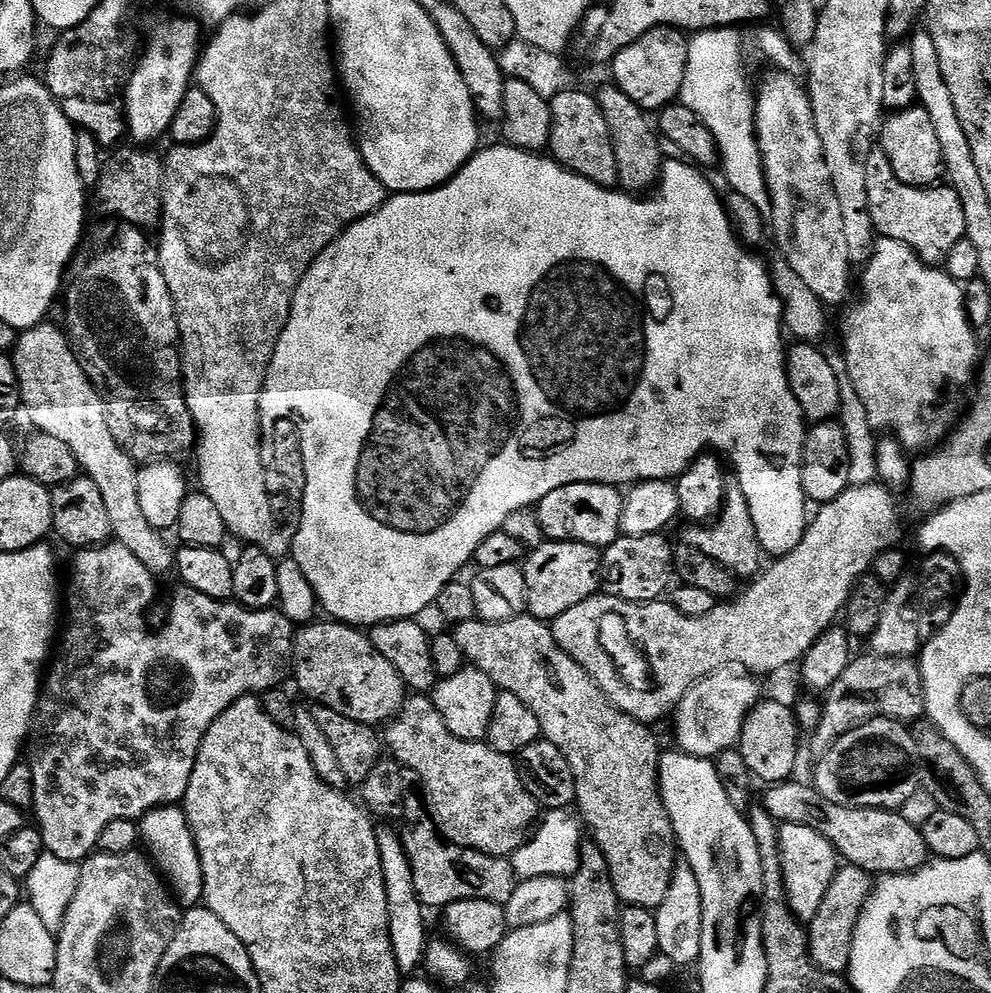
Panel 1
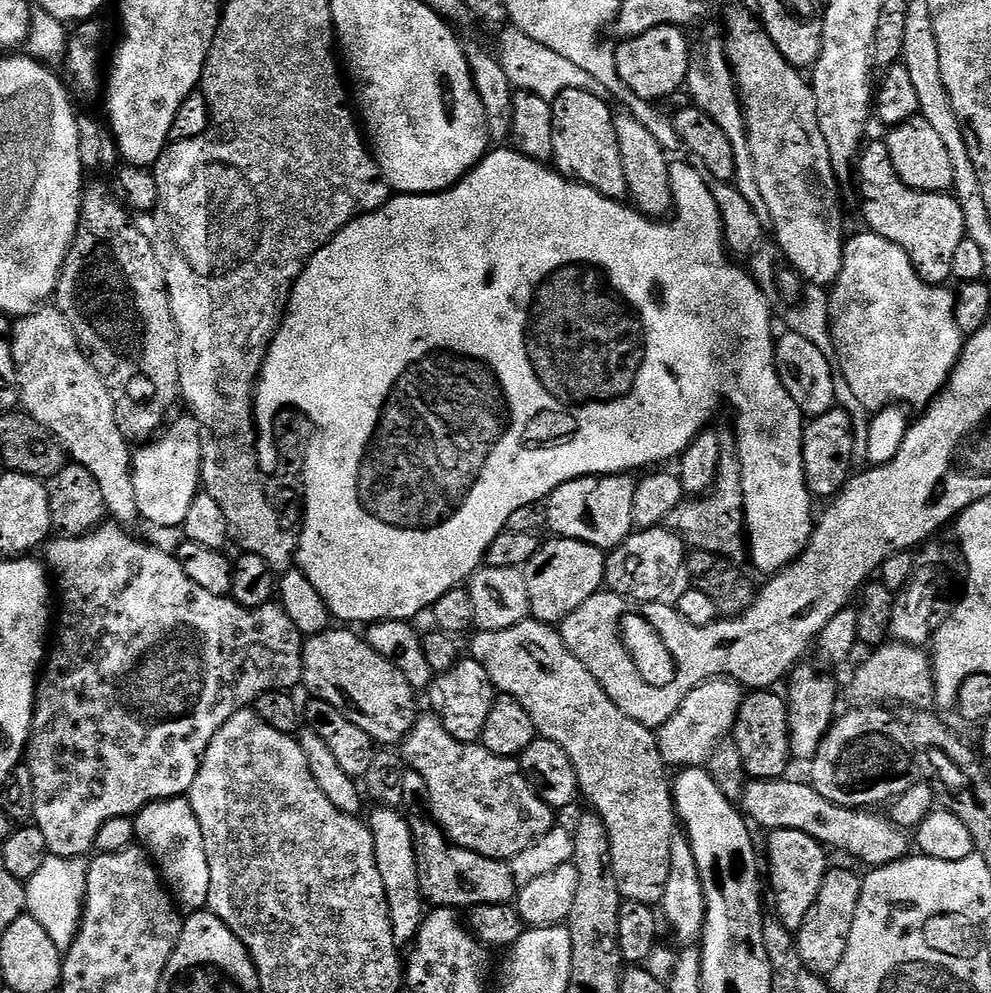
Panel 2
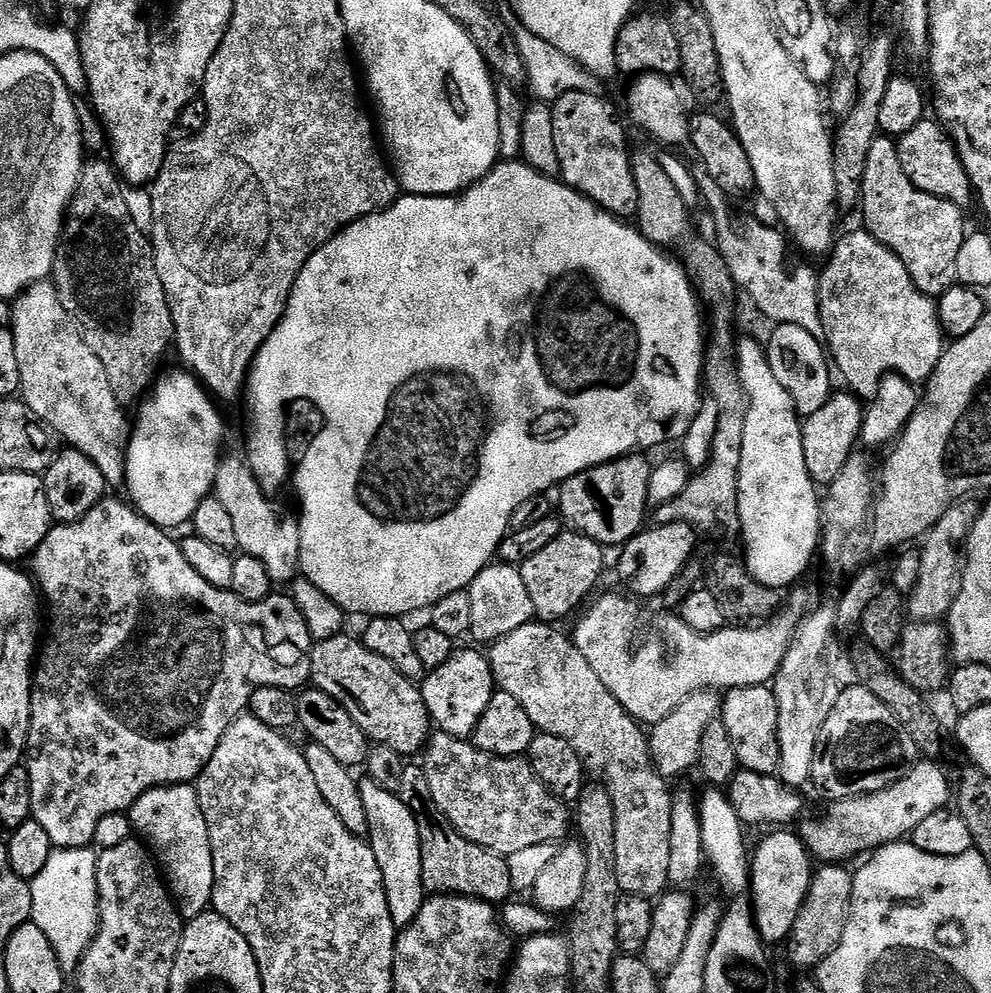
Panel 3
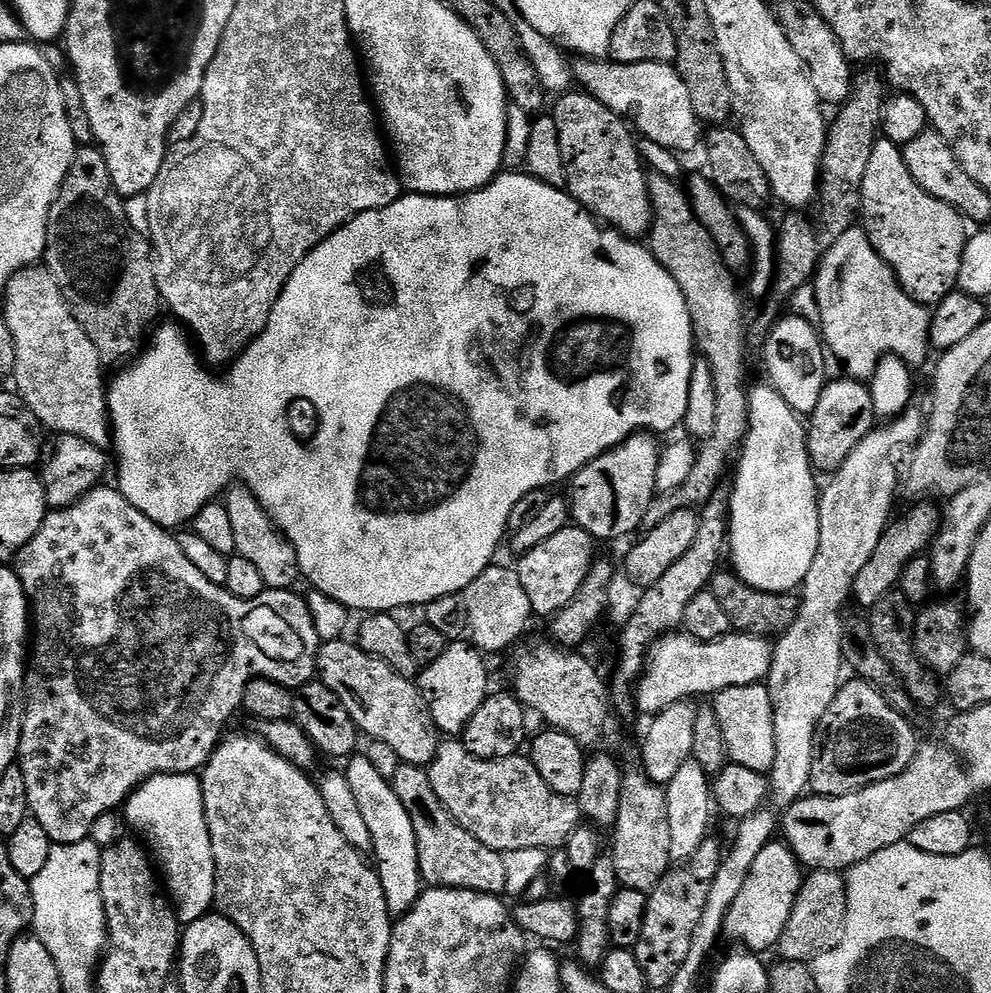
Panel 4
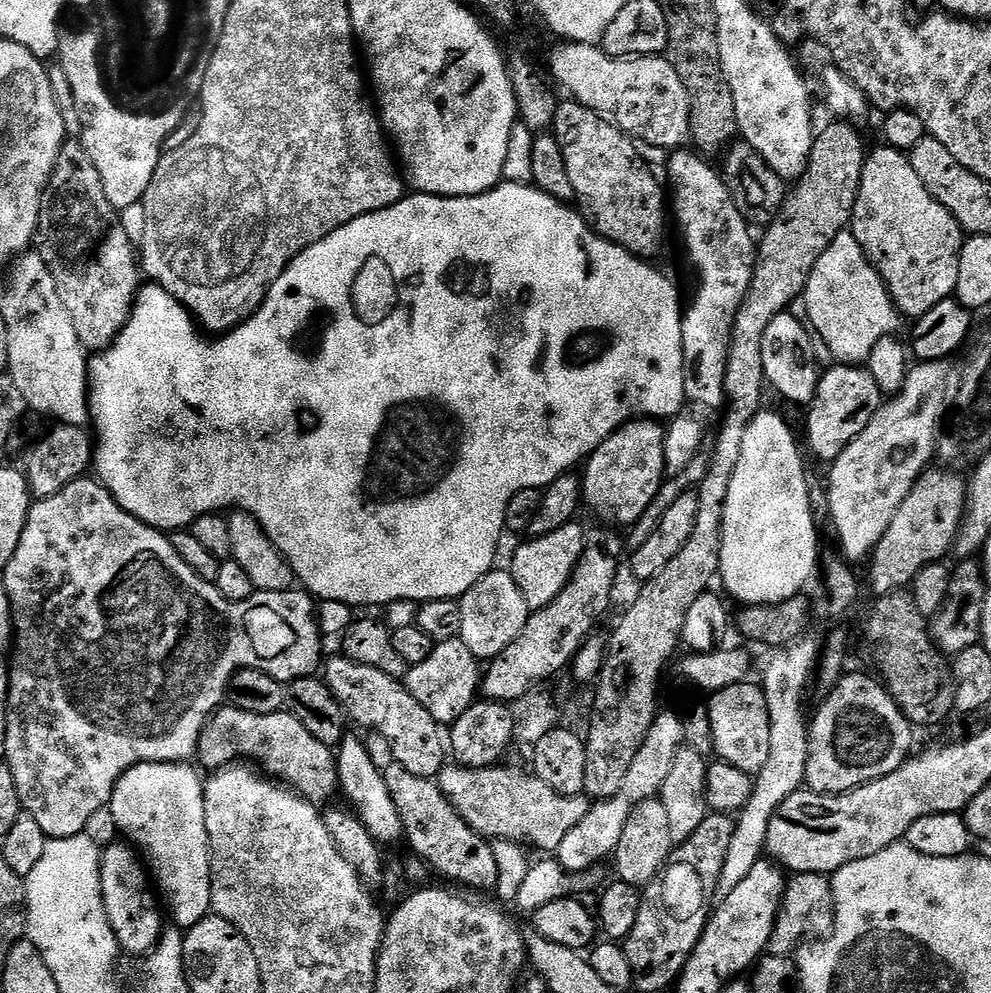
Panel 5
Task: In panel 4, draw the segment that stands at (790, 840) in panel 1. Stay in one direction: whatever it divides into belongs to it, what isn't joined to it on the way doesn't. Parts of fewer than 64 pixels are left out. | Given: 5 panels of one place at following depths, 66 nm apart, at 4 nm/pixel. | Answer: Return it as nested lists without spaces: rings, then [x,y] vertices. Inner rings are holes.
[[[773,842],[766,845],[758,853],[754,866],[750,866],[746,883],[742,885],[738,898],[734,898],[734,906],[730,906],[726,914],[723,930],[725,939],[741,940],[744,943],[741,945],[753,954],[764,954],[767,948],[775,949],[782,938],[782,930],[786,930],[786,922],[790,922],[790,910],[794,910],[804,877],[800,859],[787,844]]]

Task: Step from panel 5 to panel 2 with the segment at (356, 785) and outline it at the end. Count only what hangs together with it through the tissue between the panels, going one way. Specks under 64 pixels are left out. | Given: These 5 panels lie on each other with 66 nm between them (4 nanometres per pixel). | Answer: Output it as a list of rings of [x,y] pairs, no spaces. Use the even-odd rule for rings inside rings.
[[[383,806],[373,809],[372,817],[367,817],[366,823],[374,838],[374,854],[378,862],[378,874],[382,874],[382,886],[386,890],[386,906],[390,914],[390,926],[394,930],[394,942],[397,946],[408,946],[416,939],[426,915],[426,901],[418,882],[414,838],[408,817],[403,811]]]

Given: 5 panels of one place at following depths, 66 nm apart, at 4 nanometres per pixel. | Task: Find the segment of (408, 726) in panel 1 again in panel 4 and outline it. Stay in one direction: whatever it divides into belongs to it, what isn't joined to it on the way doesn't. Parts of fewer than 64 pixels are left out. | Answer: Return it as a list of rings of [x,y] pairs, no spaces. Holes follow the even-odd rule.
[[[448,738],[441,743],[438,754],[426,771],[430,786],[434,786],[434,794],[438,794],[442,806],[446,806],[458,826],[462,826],[462,830],[470,830],[470,834],[474,834],[474,838],[478,838],[482,846],[490,846],[490,850],[495,852],[503,854],[510,850],[531,848],[555,850],[567,842],[576,828],[581,827],[580,807],[576,805],[575,799],[550,790],[550,786],[542,782],[542,774],[534,770],[527,755],[517,754],[510,758],[483,760],[474,758],[474,754],[470,754],[459,739]]]

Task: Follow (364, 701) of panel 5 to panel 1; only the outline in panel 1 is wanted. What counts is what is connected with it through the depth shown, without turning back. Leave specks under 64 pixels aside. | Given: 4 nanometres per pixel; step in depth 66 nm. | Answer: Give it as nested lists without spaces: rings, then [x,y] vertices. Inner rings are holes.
[[[313,622],[294,636],[294,680],[319,707],[338,710],[354,722],[384,726],[404,708],[406,689],[398,670],[378,654],[361,629],[339,622]]]

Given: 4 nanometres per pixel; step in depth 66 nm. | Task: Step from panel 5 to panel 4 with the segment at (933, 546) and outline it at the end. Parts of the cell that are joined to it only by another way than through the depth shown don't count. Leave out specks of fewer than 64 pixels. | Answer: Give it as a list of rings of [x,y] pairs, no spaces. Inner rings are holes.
[[[920,502],[916,509],[909,516],[904,516],[900,521],[889,527],[882,539],[878,542],[878,550],[874,550],[874,555],[866,566],[862,566],[862,574],[852,587],[854,600],[870,610],[882,598],[886,598],[900,583],[900,576],[906,570],[906,566],[917,558],[923,557],[929,551],[930,545],[940,531],[940,521],[942,519],[941,509],[936,509],[932,502]]]

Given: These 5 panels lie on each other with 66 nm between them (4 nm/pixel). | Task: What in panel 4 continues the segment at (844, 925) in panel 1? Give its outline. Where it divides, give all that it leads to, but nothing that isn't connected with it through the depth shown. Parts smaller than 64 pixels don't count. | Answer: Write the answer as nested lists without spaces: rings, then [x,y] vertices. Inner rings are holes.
[[[830,870],[809,871],[804,877],[804,885],[798,890],[794,910],[790,910],[790,922],[786,922],[786,930],[782,930],[778,945],[779,959],[811,962],[823,952],[838,946],[844,933],[847,909],[845,877]]]

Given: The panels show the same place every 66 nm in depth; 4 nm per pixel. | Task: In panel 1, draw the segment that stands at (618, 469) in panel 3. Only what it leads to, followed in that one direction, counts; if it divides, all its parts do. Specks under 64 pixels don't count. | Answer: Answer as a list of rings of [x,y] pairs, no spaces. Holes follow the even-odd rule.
[[[567,484],[558,490],[550,490],[550,494],[540,500],[535,511],[548,540],[577,540],[594,549],[603,550],[609,548],[622,535],[620,523],[625,503],[625,493],[615,484]]]

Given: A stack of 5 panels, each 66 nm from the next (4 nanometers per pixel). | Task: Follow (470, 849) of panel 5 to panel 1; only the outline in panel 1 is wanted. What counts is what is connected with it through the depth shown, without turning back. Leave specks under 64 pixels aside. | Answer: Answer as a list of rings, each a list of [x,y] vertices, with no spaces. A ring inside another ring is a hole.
[[[409,790],[404,794],[404,828],[401,827],[399,833],[408,855],[410,870],[414,874],[414,890],[418,890],[418,898],[424,903],[425,909],[443,910],[449,904],[470,898],[507,905],[518,883],[511,859],[482,854],[469,848],[457,848],[448,843],[428,813],[428,805],[424,803],[421,793],[415,791]]]

